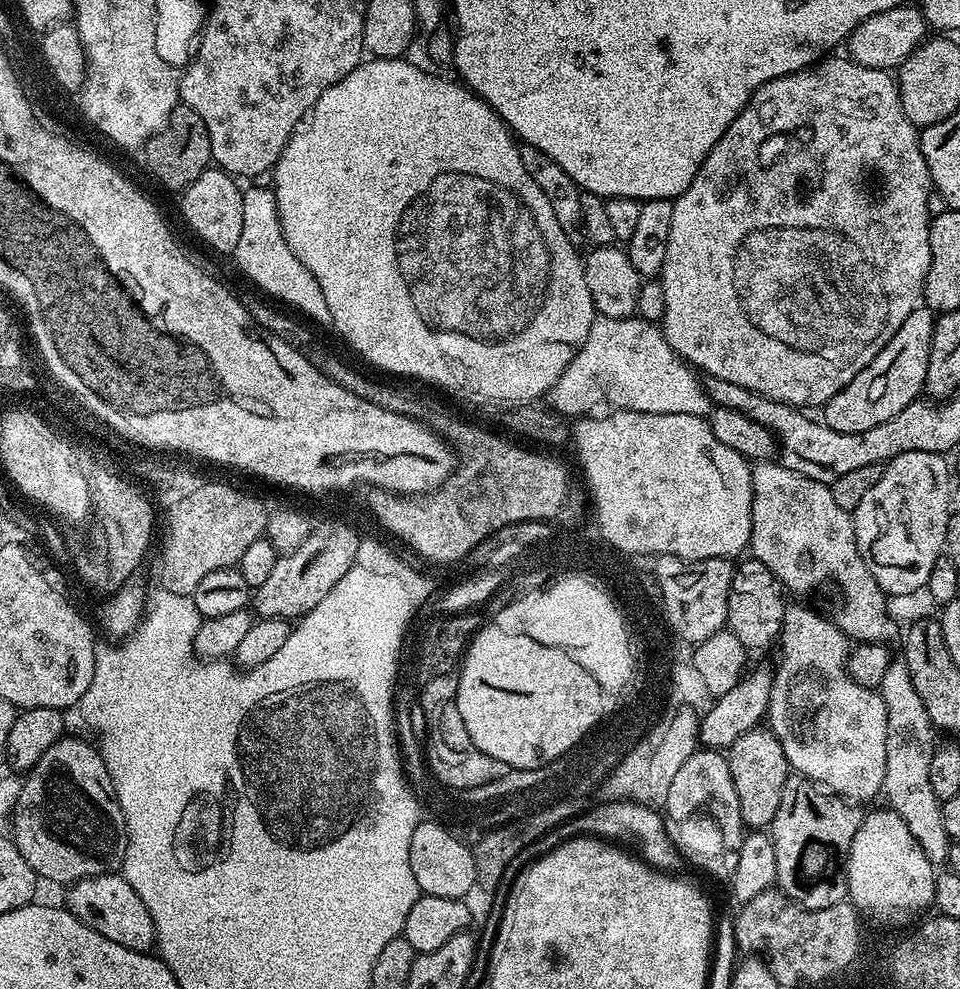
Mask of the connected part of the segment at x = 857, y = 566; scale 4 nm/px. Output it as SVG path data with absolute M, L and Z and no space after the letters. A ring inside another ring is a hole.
M779 462L752 464L752 542L751 559L764 563L790 593L812 592L823 584L837 584L844 608L834 613L836 625L853 641L865 644L888 644L896 636L896 624L888 613L889 597L878 586L874 574L864 565L854 538L852 514L834 502L829 485L806 478Z

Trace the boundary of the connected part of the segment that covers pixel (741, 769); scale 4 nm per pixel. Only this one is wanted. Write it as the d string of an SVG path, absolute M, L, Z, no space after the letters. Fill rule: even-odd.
M757 726L750 729L738 742L726 750L730 778L734 778L734 791L738 793L738 806L745 829L764 830L771 825L774 814L778 814L778 802L782 802L782 790L786 786L790 769L782 746L772 729Z

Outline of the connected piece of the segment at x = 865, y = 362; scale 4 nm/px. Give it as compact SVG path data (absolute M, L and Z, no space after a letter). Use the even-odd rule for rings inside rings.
M840 54L829 55L827 58L813 64L811 68L803 68L797 72L792 72L788 76L774 78L770 82L766 82L752 95L748 105L738 114L738 118L734 118L734 122L730 122L726 134L722 134L722 138L718 138L718 142L712 147L710 154L700 163L700 169L694 178L694 182L690 182L688 189L672 201L674 218L670 218L670 238L666 242L666 258L658 277L662 286L662 294L666 296L666 310L662 321L662 331L666 342L670 342L670 346L678 353L681 360L691 365L693 369L699 370L701 368L701 373L704 376L722 378L722 382L734 382L734 386L742 386L746 390L757 392L771 400L793 406L808 406L804 404L823 406L827 404L830 398L834 398L834 394L838 394L846 385L854 382L854 378L860 371L866 366L870 366L870 362L882 350L882 346L886 346L886 342L890 342L890 338L894 338L894 334L902 326L902 322L906 322L908 315L915 308L921 307L924 299L926 274L930 270L930 211L928 212L928 199L934 196L934 189L930 178L930 170L926 166L926 158L922 158L918 129L915 124L910 122L910 118L906 118L904 107L900 101L900 86L897 77L891 71L882 68L862 66L847 55L836 55Z

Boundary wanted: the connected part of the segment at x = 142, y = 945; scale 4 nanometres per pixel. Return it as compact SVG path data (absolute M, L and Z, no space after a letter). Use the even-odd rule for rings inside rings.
M105 874L91 876L76 881L67 889L66 907L90 930L98 930L102 938L110 938L110 942L118 942L118 946L126 946L135 952L148 952L155 945L156 931L150 912L142 903L142 898L134 894L134 886L126 882L122 874Z

